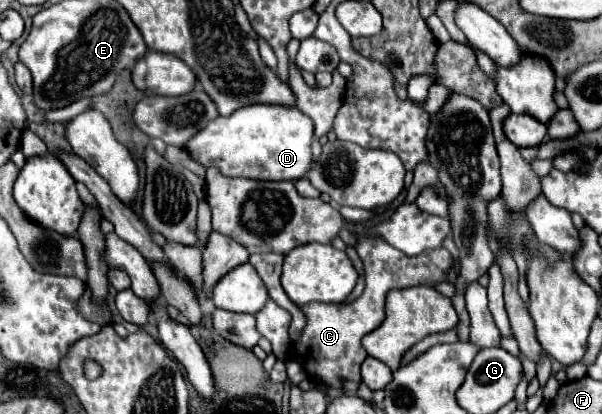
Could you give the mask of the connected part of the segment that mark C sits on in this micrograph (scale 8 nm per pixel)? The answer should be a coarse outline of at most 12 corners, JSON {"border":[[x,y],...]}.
{"border":[[357,238],[367,286],[349,304],[305,304],[297,340],[313,382],[361,382],[361,338],[391,288],[445,280],[449,250],[405,256]]}

